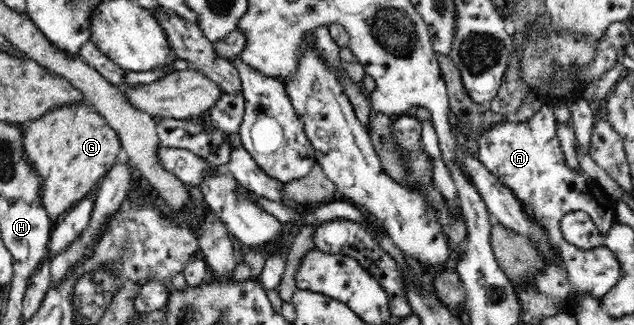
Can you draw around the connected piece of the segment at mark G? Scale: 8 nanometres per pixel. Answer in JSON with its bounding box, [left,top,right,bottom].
[23,102,123,225]

